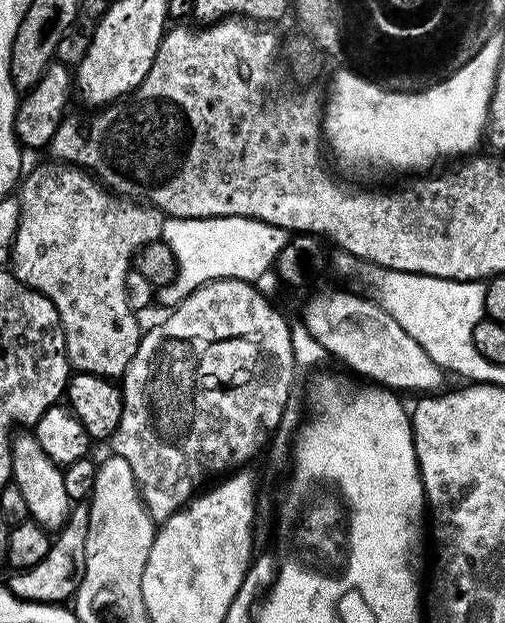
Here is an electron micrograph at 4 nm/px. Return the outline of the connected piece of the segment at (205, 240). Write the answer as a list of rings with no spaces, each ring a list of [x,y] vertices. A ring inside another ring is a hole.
[[[240,215],[229,218],[166,218],[162,227],[163,242],[173,250],[178,263],[174,281],[169,286],[158,288],[157,301],[173,309],[189,293],[197,290],[201,285],[219,279],[237,279],[247,282],[258,282],[267,271],[274,266],[277,253],[281,251],[291,238],[290,232],[279,226],[271,226],[260,219],[245,218]]]

